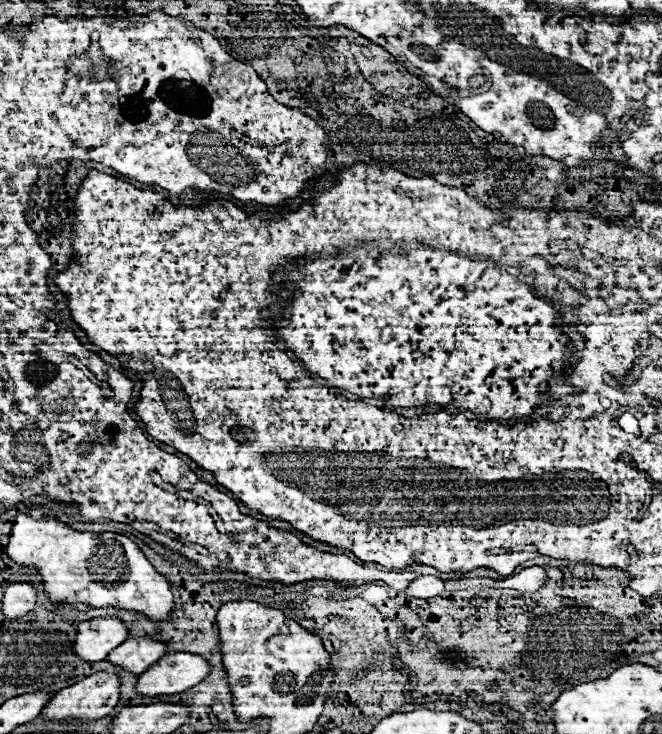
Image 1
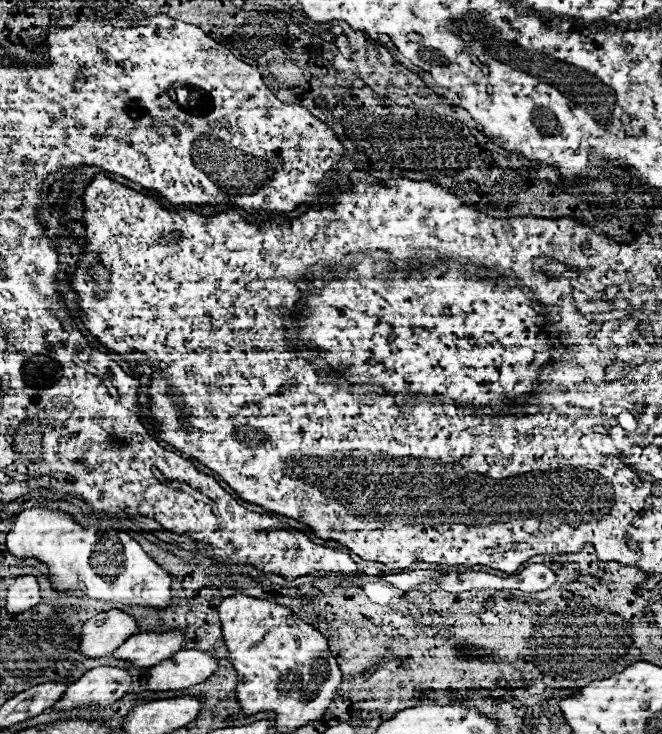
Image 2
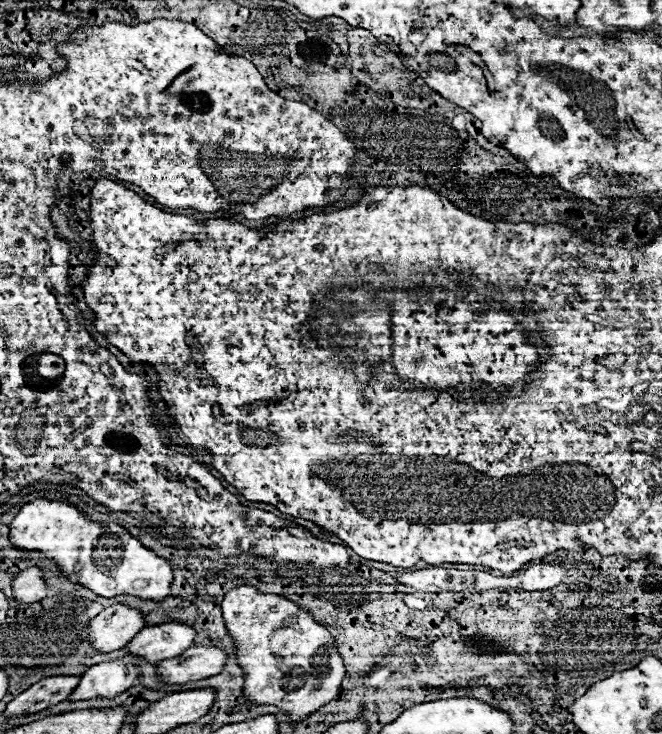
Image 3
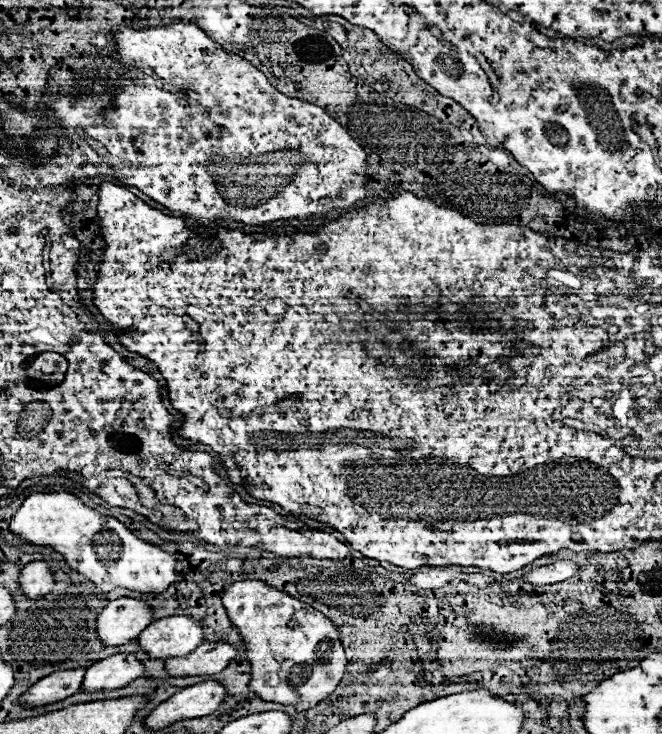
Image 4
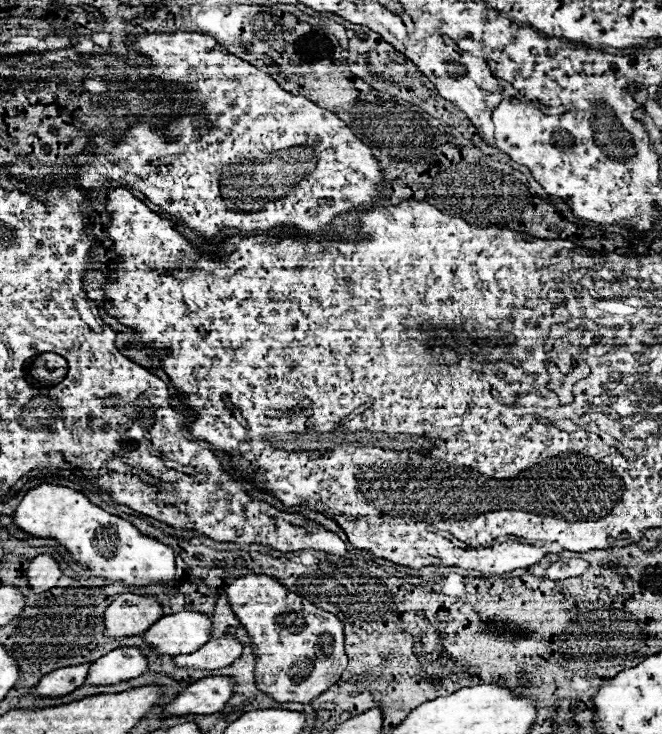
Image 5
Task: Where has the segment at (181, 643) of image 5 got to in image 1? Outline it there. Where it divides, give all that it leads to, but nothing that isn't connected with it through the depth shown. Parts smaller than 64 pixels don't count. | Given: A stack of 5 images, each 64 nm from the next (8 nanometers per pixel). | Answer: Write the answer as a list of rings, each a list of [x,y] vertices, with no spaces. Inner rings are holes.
[[[142,636],[142,638],[128,638],[120,646],[116,646],[106,656],[106,660],[116,666],[122,666],[134,674],[142,674],[146,668],[156,664],[156,660],[160,660],[160,656],[166,656],[166,654],[168,654],[166,642],[158,642],[148,636]]]

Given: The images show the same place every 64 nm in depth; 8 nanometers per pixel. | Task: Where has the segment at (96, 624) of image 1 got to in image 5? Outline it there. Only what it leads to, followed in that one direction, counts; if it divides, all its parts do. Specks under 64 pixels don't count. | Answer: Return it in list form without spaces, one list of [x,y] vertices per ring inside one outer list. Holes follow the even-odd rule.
[[[124,592],[106,608],[106,636],[124,638],[144,634],[162,616],[162,604],[156,596]]]

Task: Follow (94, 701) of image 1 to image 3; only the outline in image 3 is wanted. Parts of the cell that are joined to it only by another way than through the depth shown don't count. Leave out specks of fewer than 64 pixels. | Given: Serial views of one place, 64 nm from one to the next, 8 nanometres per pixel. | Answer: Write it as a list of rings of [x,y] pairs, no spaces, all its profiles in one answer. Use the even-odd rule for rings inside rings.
[[[122,658],[102,662],[90,666],[78,684],[78,688],[70,694],[68,700],[88,700],[94,696],[112,698],[124,690],[128,690],[138,678],[138,666],[124,664]]]

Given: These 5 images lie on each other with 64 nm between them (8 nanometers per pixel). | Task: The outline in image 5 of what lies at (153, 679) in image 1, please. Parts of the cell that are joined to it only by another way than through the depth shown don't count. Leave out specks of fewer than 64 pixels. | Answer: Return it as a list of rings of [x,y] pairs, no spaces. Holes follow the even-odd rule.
[[[232,636],[212,638],[208,644],[198,648],[192,654],[180,654],[174,658],[176,666],[184,668],[198,668],[198,670],[216,670],[232,664],[242,656],[242,644]]]

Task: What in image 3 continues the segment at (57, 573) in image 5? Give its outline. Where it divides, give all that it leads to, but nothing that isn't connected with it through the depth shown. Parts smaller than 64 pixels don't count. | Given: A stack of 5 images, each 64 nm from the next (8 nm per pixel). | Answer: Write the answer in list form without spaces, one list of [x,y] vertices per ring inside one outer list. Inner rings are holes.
[[[30,566],[24,572],[16,574],[12,582],[14,600],[18,600],[20,604],[32,604],[32,602],[40,602],[42,598],[46,598],[48,586],[42,574],[44,572],[38,566]]]

